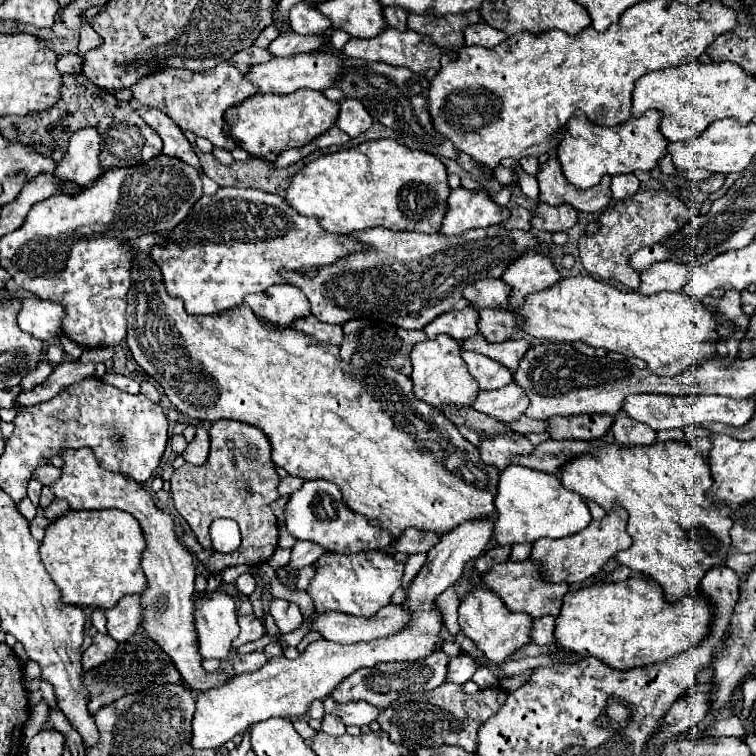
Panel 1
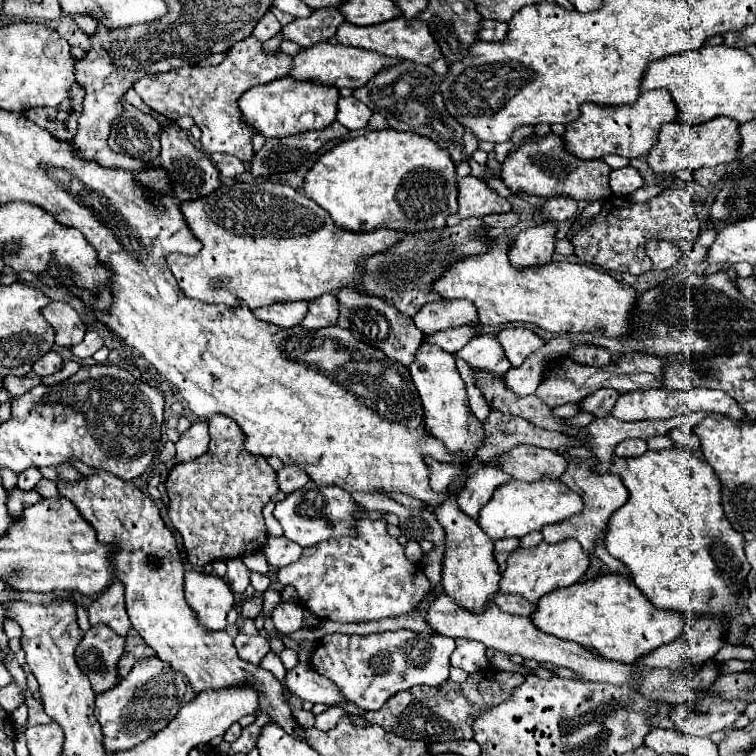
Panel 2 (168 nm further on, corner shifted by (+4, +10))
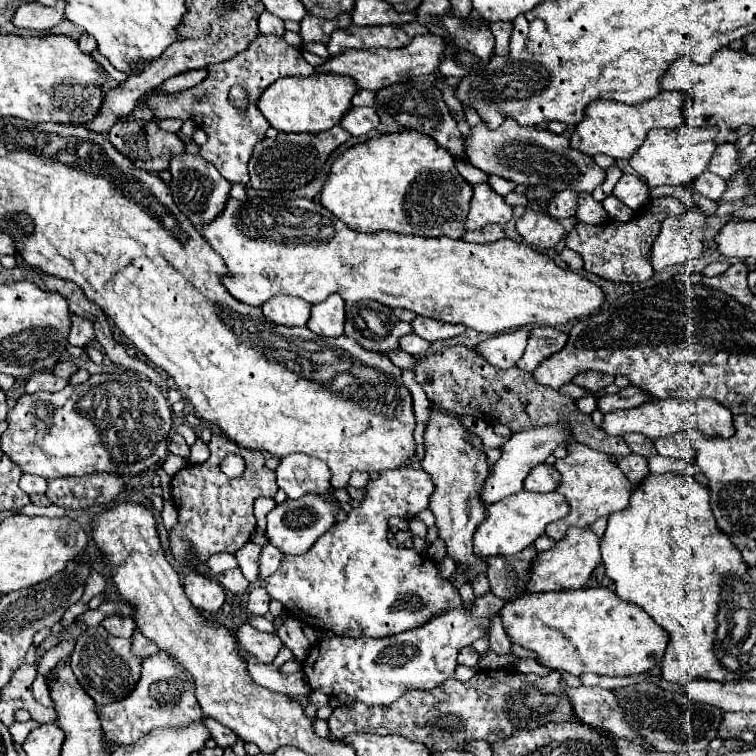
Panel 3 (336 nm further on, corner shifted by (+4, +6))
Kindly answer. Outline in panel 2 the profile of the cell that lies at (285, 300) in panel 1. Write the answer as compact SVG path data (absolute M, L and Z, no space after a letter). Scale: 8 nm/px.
M276 302L274 306L254 310L254 316L262 322L270 322L282 328L292 328L302 322L306 310L308 310L306 302Z

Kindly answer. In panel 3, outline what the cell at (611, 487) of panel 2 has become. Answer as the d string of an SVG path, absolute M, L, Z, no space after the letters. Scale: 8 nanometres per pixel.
M576 440L570 446L566 446L566 450L568 450L568 456L556 460L554 468L562 476L562 484L556 488L556 492L564 494L566 502L570 504L570 514L558 522L552 522L546 528L546 534L554 540L562 540L570 526L586 528L592 522L596 522L600 516L610 516L612 512L624 510L628 506L630 494L632 494L630 480L610 460L608 454L604 454L600 450L592 450L586 444L580 444Z

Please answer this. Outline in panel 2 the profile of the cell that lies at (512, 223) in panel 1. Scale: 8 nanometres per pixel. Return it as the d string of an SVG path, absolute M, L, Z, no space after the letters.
M512 210L512 212L506 212L506 214L488 214L482 220L490 228L512 228L520 222L520 214Z

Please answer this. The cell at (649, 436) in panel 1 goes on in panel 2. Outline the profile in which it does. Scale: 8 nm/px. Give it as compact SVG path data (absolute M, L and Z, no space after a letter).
M626 438L626 440L622 440L622 442L616 446L614 454L616 454L616 456L630 458L630 456L640 456L640 454L644 454L646 450L648 450L646 440L642 440L642 438Z

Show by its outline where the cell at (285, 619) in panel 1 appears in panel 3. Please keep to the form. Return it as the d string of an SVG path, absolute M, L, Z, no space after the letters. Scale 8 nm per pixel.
M288 618L286 620L286 624L282 626L282 628L278 628L278 632L276 632L278 636L280 636L280 640L284 642L284 646L286 648L290 648L292 650L292 654L294 654L294 658L296 660L304 660L306 658L306 654L308 654L308 650L310 650L310 642L308 642L308 638L304 636L304 632L302 632L302 626L300 626L300 622L298 620L294 620L294 618Z

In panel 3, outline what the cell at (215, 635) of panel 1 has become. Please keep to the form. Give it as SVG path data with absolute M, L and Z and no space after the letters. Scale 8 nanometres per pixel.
M200 572L186 574L184 592L198 610L206 610L206 612L218 612L226 600L224 588L214 578L204 576Z

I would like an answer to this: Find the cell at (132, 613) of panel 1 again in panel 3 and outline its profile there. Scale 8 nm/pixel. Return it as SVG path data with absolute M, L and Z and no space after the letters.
M108 616L102 620L102 626L108 630L108 634L112 636L122 636L122 638L130 638L136 622L132 618L122 618L122 616Z

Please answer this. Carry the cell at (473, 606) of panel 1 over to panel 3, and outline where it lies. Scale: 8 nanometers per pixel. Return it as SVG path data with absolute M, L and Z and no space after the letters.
M430 412L430 420L424 430L426 454L420 466L434 478L436 490L430 498L430 510L436 516L436 526L440 528L440 538L446 542L446 552L462 566L466 566L470 578L486 572L486 562L472 552L472 534L476 526L486 518L486 506L478 502L478 490L486 482L488 464L486 454L474 450L466 442L468 430L454 418L440 412Z

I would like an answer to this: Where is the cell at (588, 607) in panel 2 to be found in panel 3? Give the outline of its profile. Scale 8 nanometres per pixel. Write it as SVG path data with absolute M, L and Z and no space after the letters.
M580 588L562 592L524 594L500 610L512 644L536 654L536 662L570 672L606 676L636 676L650 672L664 656L668 634L640 606L616 598L608 588Z

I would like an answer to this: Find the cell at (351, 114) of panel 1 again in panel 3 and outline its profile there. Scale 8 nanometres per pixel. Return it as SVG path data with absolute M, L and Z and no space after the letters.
M350 108L342 118L340 126L352 136L364 136L380 124L380 118L374 108Z

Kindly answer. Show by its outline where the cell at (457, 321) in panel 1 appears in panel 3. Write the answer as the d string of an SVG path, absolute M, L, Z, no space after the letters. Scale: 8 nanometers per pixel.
M416 316L412 322L412 328L420 338L424 338L428 342L454 338L466 330L466 326L462 326L462 324L444 324L444 322L426 318L426 316Z

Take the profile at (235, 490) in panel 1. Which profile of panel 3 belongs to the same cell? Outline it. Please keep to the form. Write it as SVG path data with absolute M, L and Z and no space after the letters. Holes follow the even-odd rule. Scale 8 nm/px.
M214 434L210 440L210 460L198 466L188 464L172 478L172 500L178 510L178 526L170 530L170 548L174 558L190 566L190 550L196 554L198 560L206 562L216 552L230 552L234 554L238 548L242 548L254 528L256 518L252 512L254 500L260 496L274 496L278 490L276 484L276 472L266 468L266 460L256 450L246 450L234 442L230 442L222 434ZM230 452L244 456L246 460L246 472L240 478L228 478L220 470L222 458L226 458Z

